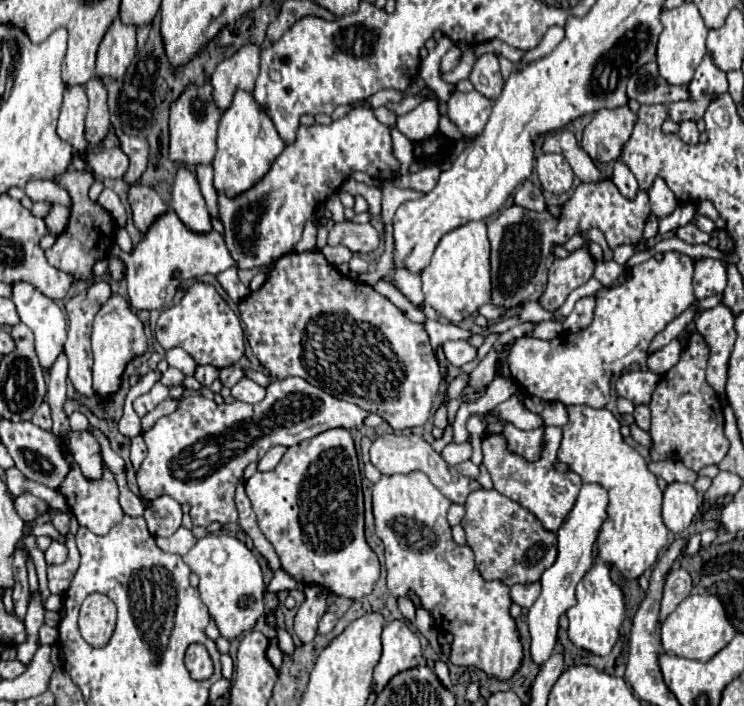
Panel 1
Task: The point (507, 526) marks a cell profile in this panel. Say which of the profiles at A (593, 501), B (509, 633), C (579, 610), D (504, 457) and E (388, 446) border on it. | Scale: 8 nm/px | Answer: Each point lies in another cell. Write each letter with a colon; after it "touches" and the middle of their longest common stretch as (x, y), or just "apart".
A: touches (554, 559)
B: touches (480, 571)
C: apart
D: touches (525, 508)
E: touches (470, 493)

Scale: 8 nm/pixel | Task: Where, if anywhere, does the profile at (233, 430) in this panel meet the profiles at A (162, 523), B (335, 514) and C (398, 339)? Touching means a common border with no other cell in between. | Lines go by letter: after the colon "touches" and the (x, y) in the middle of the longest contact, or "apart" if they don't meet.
A: touches (168, 496)
B: touches (321, 433)
C: touches (324, 391)

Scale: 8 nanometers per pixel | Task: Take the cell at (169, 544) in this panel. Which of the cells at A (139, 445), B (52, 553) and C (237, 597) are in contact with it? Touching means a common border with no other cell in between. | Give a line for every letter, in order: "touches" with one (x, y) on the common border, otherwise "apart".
A: apart
B: apart
C: touches (191, 548)

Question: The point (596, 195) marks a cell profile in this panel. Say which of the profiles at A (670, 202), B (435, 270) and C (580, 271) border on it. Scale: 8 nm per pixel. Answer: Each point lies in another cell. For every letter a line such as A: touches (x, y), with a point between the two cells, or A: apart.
A: touches (649, 202)
B: touches (489, 261)
C: touches (546, 279)

